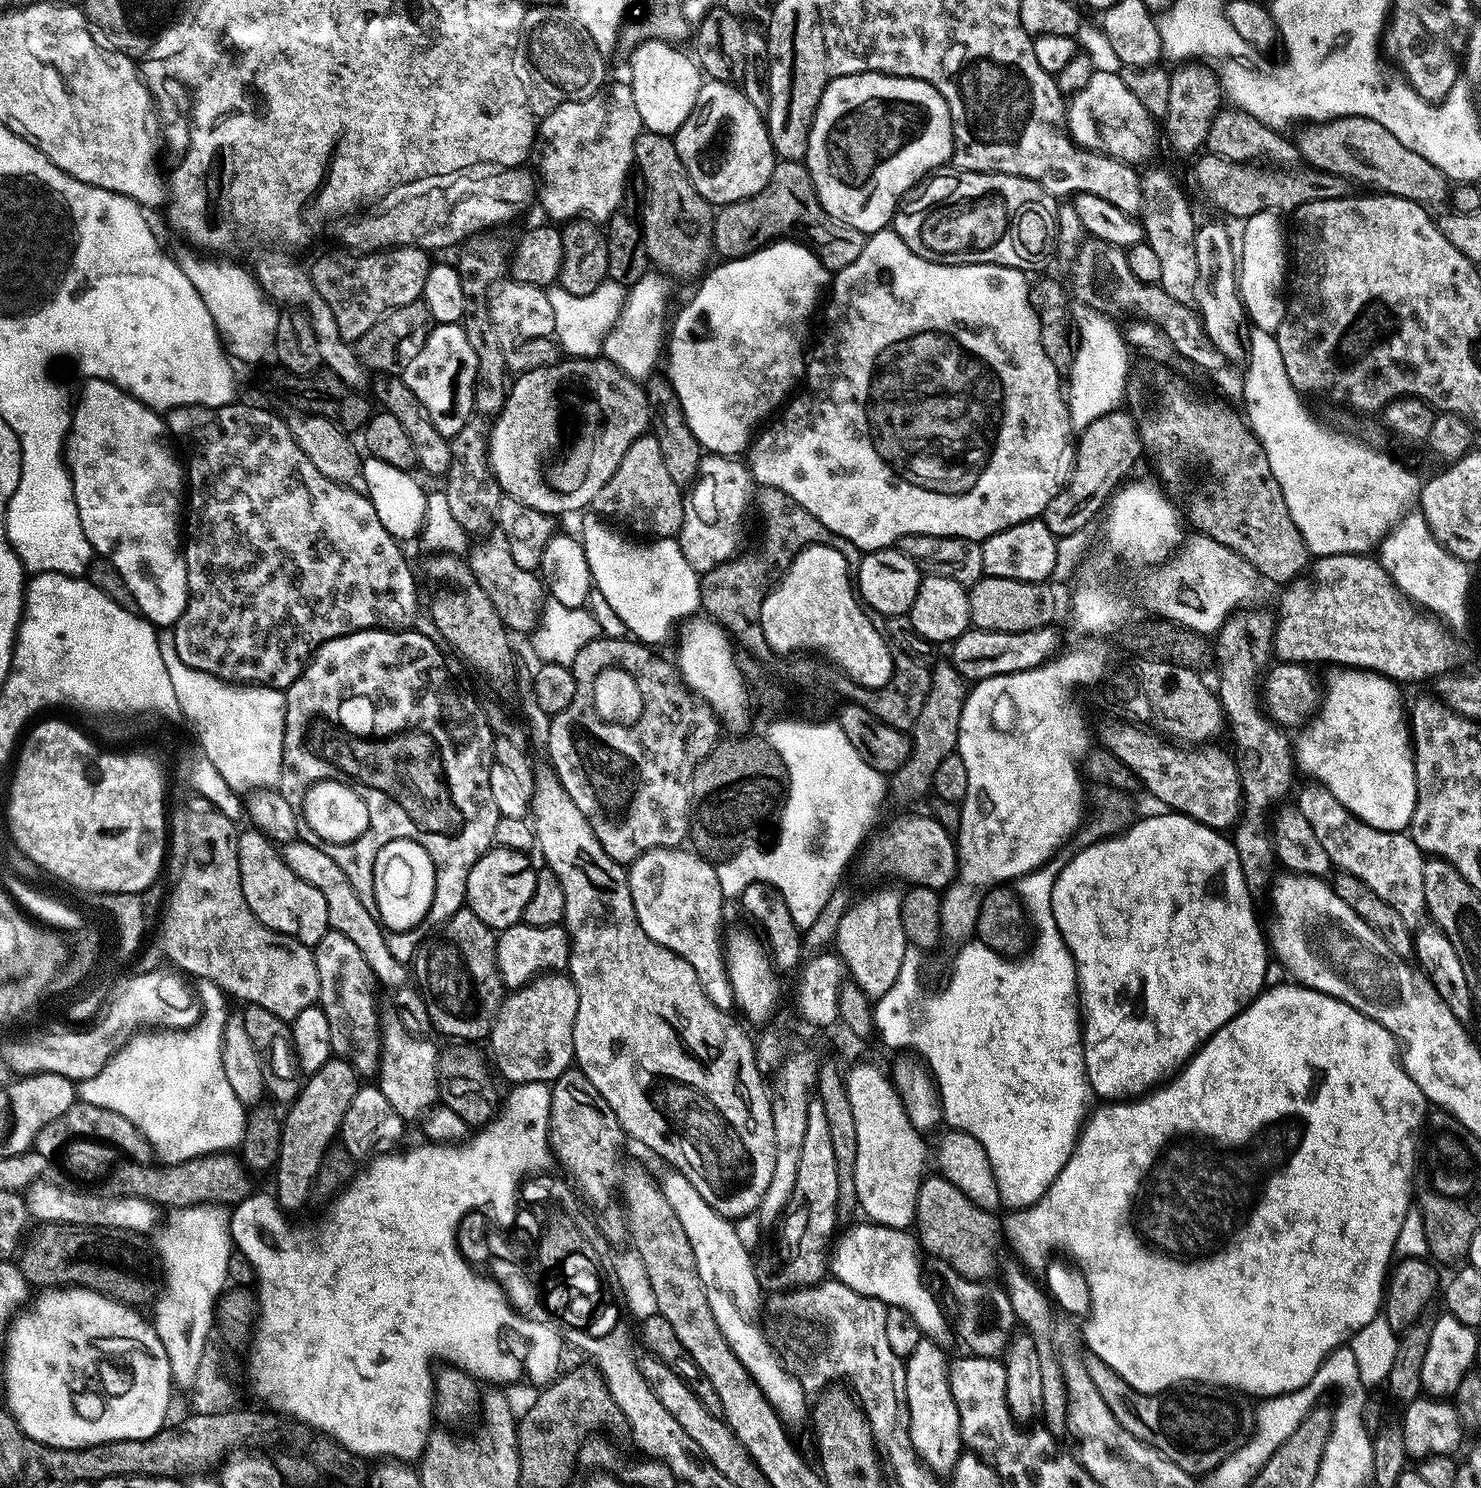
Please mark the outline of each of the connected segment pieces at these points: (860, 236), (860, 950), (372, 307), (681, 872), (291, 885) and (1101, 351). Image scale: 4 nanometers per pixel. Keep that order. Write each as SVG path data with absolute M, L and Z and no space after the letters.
M780 160L770 174L770 182L758 194L723 205L712 221L712 242L717 257L737 260L778 240L794 240L812 249L832 274L850 266L862 254L865 239L865 233L838 222L824 209L812 185L807 163L799 160Z
M884 888L868 896L858 904L853 903L838 922L838 934L834 941L835 955L844 962L847 975L866 993L869 1000L879 1001L890 986L895 984L902 969L902 958L909 943L902 930L899 904L901 893Z
M390 248L357 254L352 250L328 252L310 267L312 285L322 294L322 302L334 310L338 334L355 342L388 312L421 299L430 267L429 253L423 248Z
M687 847L678 848L652 848L643 852L636 860L627 865L628 885L630 898L634 902L634 910L638 914L638 922L658 946L666 946L666 950L674 950L686 962L690 962L694 974L698 974L698 982L702 982L702 990L706 990L706 998L718 1006L718 1010L731 1013L734 1008L732 987L724 961L724 945L720 923L724 920L724 904L726 897L722 894L722 886L718 886L716 864L705 860L696 851Z
M241 831L238 838L238 874L242 878L242 894L246 894L246 906L250 906L250 910L254 910L254 918L270 926L270 930L314 946L322 934L330 930L326 898L286 866L281 849L263 832L251 831Z
M1076 304L1072 309L1072 318L1078 339L1076 357L1066 380L1066 399L1073 429L1083 430L1096 418L1117 411L1125 403L1124 387L1130 367L1130 344L1122 328L1120 332L1121 325L1115 319L1096 312L1093 308Z

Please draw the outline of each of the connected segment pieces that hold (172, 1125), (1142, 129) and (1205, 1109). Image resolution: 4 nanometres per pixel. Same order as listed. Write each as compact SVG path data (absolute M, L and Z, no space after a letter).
M201 979L194 989L199 996L200 1017L189 1028L141 1031L117 1050L98 1074L76 1084L77 1097L83 1103L102 1106L114 1110L114 1114L122 1114L122 1118L130 1118L165 1165L180 1164L212 1152L227 1152L235 1149L235 1144L237 1147L244 1138L246 1105L238 1102L238 1094L234 1094L226 1079L226 1070L222 1070L222 1038L230 1015L229 1001L226 993L209 980Z
M1093 71L1083 90L1073 95L1066 110L1069 135L1080 145L1092 151L1101 151L1116 160L1133 166L1148 156L1148 143L1156 136L1158 124L1154 117L1130 94L1126 82L1122 82L1119 71Z
M1287 983L1280 984L1277 988L1265 987L1243 1012L1239 1012L1226 1026L1222 1026L1212 1033L1212 1036L1200 1045L1196 1055L1163 1086L1157 1087L1139 1099L1133 1098L1127 1102L1108 1102L1103 1105L1105 1108L1100 1108L1097 1112L1095 1109L1089 1115L1084 1127L1081 1128L1066 1166L1058 1174L1058 1178L1054 1178L1054 1182L1048 1187L1046 1194L1042 1194L1042 1198L1031 1208L1017 1208L1009 1211L1008 1217L1003 1217L1002 1236L1007 1246L1009 1244L1012 1247L1012 1256L1017 1261L1024 1257L1024 1252L1032 1252L1032 1250L1038 1252L1038 1246L1048 1248L1048 1246L1058 1244L1058 1242L1072 1244L1074 1252L1096 1252L1096 1349L1091 1352L1091 1355L1102 1358L1102 1362L1106 1362L1106 1366L1110 1366L1110 1370L1122 1374L1122 1378L1126 1378L1126 1382L1130 1382L1130 1386L1134 1386L1134 1390L1139 1392L1160 1394L1163 1388L1172 1390L1185 1382L1195 1382L1235 1390L1241 1394L1247 1394L1249 1397L1281 1396L1306 1386L1306 1382L1310 1382L1310 1378L1314 1378L1318 1366L1332 1351L1341 1347L1355 1332L1362 1330L1362 1326L1366 1326L1366 1322L1381 1315L1382 1301L1386 1295L1386 1277L1389 1275L1390 1265L1394 1260L1398 1230L1402 1230L1402 1222L1406 1218L1409 1208L1413 1207L1414 1204L1414 1200L1412 1200L1412 1175L1416 1172L1416 1144L1412 1139L1415 1138L1419 1128L1421 1131L1425 1127L1426 1113L1429 1111L1430 1105L1425 1100L1422 1090L1418 1090L1418 1086L1406 1074L1403 1063L1398 1059L1398 1041L1382 1025L1338 998L1327 996L1313 988L1305 988L1303 984Z

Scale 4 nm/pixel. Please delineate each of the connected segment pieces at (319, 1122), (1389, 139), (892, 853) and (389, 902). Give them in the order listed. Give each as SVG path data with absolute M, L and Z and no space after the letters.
M333 1058L322 1066L322 1070L311 1073L303 1081L295 1100L291 1101L288 1113L282 1116L282 1142L276 1159L274 1195L279 1207L285 1210L300 1208L313 1195L318 1166L326 1150L337 1139L346 1106L362 1087L362 1077L347 1059Z
M1339 116L1333 120L1308 122L1301 128L1304 129L1294 136L1294 143L1305 165L1343 176L1350 182L1358 180L1370 184L1377 193L1406 198L1425 206L1431 205L1431 200L1440 200L1443 196L1445 199L1449 191L1449 181L1434 162L1426 162L1422 154L1414 154L1414 150L1402 146L1402 142L1398 142L1386 126L1374 122L1374 118Z
M896 816L884 829L873 831L862 848L859 857L860 868L868 876L893 876L896 880L905 880L905 885L943 890L956 876L956 842L938 821L932 816Z
M394 839L383 846L374 866L377 915L387 931L402 932L425 919L433 902L435 870L426 849L414 839Z

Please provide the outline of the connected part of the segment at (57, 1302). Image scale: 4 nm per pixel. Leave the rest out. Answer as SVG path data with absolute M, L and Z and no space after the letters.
M55 1286L37 1291L27 1307L16 1312L6 1333L8 1345L4 1348L4 1396L8 1399L7 1411L11 1412L23 1432L34 1438L34 1442L44 1444L48 1448L89 1448L115 1440L145 1440L165 1427L167 1420L164 1419L168 1416L168 1407L172 1404L172 1392L174 1393L170 1358L166 1358L162 1338L158 1338L152 1328L151 1319L140 1312L143 1311L137 1310L131 1304L123 1304L120 1300L111 1300L101 1292L75 1286Z

